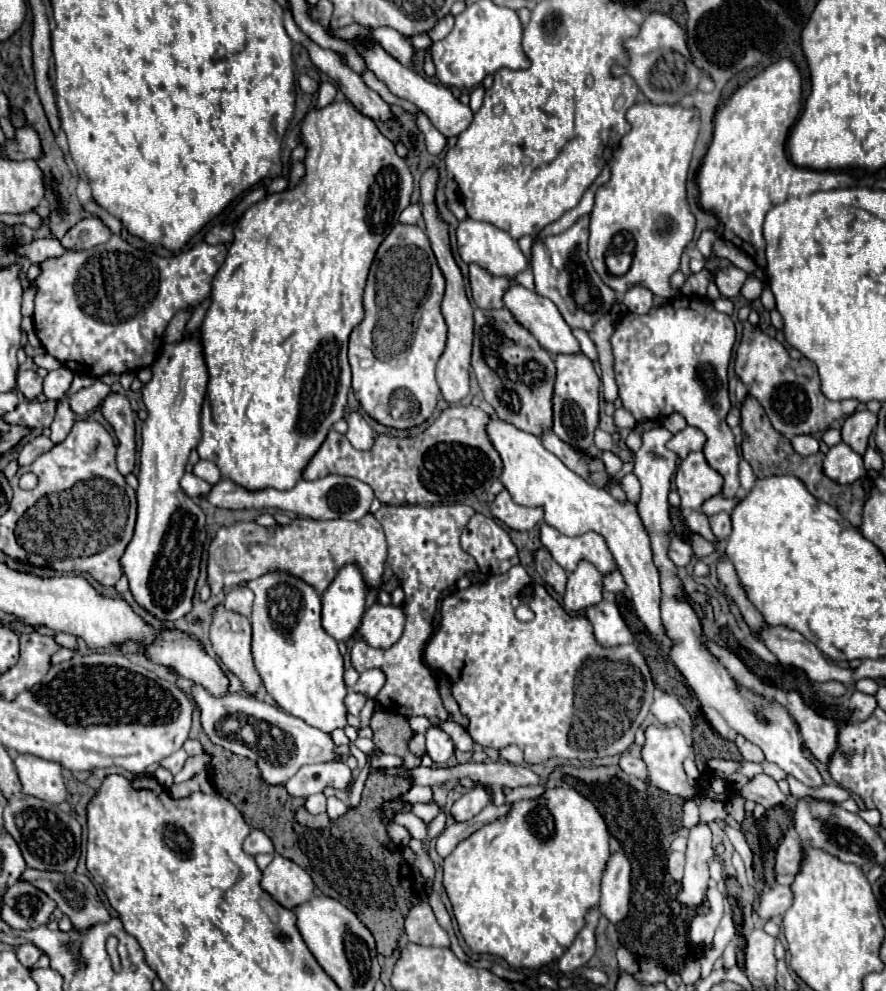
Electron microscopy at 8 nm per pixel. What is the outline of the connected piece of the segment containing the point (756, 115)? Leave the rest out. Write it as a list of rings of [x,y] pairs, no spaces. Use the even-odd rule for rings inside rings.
[[[780,59],[766,67],[760,75],[750,79],[744,87],[740,87],[730,101],[716,113],[714,117],[714,137],[708,147],[706,157],[698,169],[698,187],[700,187],[700,205],[702,209],[714,213],[724,225],[724,239],[732,241],[738,249],[748,253],[760,269],[766,269],[764,255],[764,237],[762,225],[766,213],[776,205],[786,201],[788,197],[808,197],[818,191],[832,191],[840,187],[856,185],[856,179],[848,173],[838,171],[812,171],[796,167],[786,153],[786,141],[790,129],[798,121],[802,111],[802,77],[794,61]]]

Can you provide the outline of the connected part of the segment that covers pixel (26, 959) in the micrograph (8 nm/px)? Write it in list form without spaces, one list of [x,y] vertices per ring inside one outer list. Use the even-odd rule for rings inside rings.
[[[26,943],[26,945],[20,945],[18,949],[16,949],[16,955],[18,955],[18,959],[20,959],[20,963],[24,965],[24,967],[32,967],[38,959],[40,959],[40,949],[36,949],[36,945],[32,945],[32,943]]]

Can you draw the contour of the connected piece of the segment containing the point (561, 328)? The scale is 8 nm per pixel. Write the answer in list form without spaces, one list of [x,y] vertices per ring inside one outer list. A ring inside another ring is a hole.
[[[512,283],[506,293],[504,293],[504,305],[506,309],[512,313],[512,317],[524,325],[534,337],[536,341],[546,349],[550,351],[552,355],[558,355],[558,353],[580,353],[580,345],[578,341],[574,339],[572,335],[572,329],[568,327],[568,323],[564,321],[564,317],[560,315],[558,307],[546,299],[546,297],[540,297],[536,291],[530,291],[518,283]]]

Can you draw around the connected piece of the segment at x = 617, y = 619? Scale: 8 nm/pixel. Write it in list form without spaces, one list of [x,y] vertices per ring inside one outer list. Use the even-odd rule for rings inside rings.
[[[602,599],[596,605],[590,605],[586,609],[586,617],[594,627],[594,635],[600,645],[612,647],[622,643],[632,643],[632,633],[628,625],[624,623],[616,603]]]

